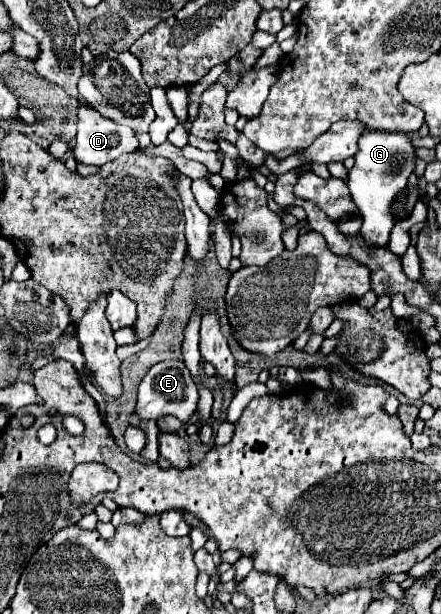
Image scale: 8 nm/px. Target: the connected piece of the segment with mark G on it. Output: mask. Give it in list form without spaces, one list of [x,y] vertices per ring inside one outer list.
[[[364,132],[358,142],[356,164],[348,172],[348,188],[354,204],[362,214],[362,238],[370,248],[384,248],[388,244],[394,218],[390,214],[390,204],[402,188],[406,188],[408,176],[414,172],[414,148],[410,138],[404,134],[382,134],[382,132]]]

